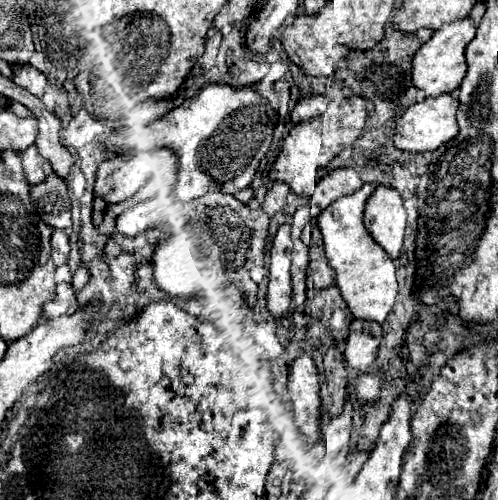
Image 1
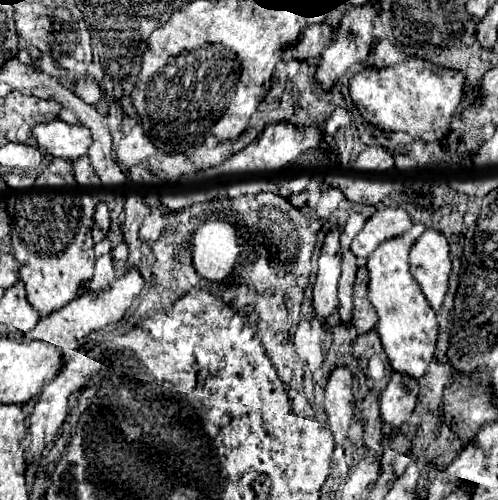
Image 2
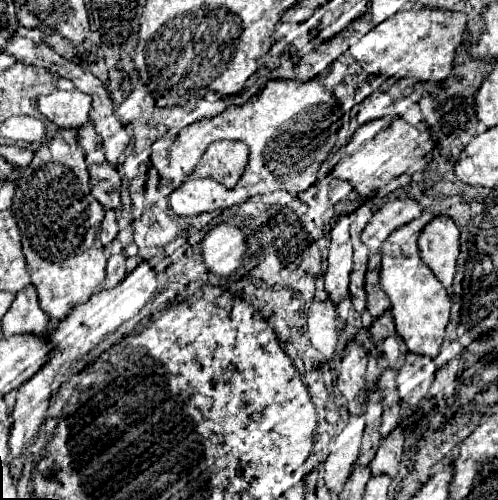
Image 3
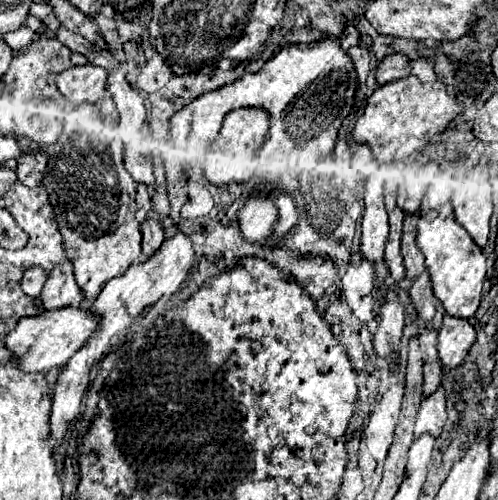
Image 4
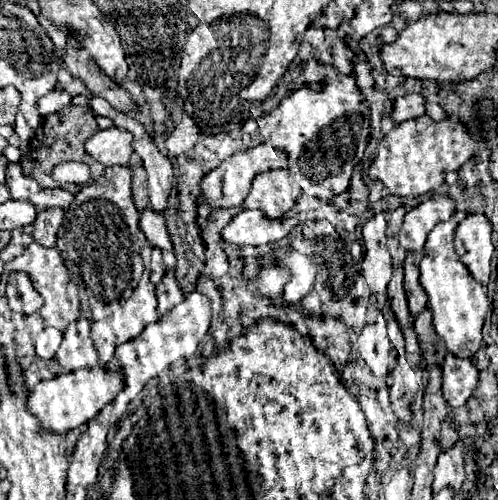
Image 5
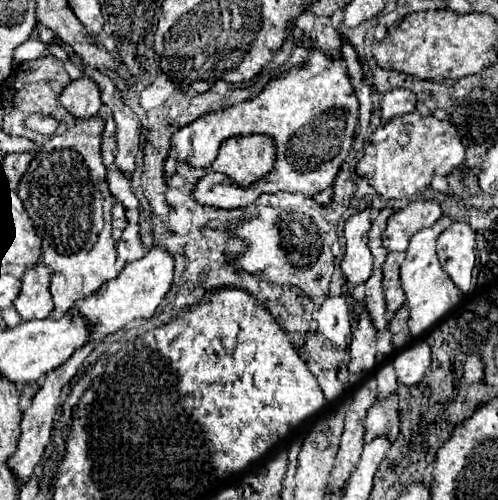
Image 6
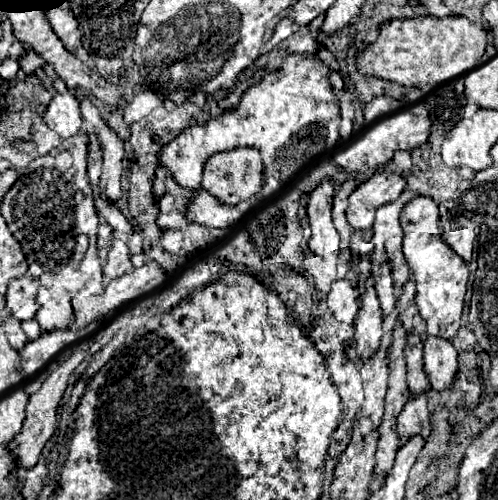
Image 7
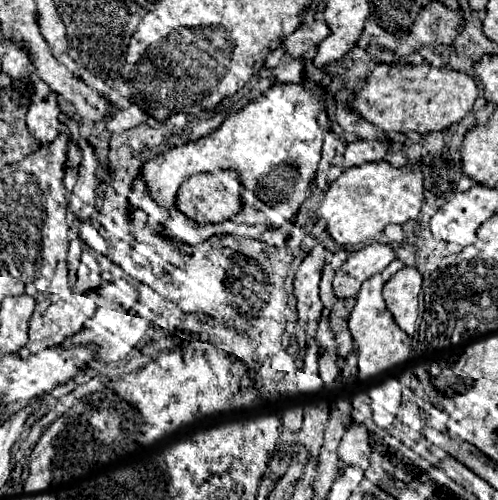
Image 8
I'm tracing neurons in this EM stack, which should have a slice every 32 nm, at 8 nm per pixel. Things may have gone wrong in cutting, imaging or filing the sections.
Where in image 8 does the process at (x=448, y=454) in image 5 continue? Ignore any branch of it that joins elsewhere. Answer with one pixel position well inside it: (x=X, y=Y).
(x=355, y=448)

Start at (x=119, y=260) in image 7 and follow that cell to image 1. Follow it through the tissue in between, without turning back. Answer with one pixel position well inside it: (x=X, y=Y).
(x=65, y=304)

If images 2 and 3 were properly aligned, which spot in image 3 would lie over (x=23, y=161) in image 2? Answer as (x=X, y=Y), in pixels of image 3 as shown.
(x=25, y=133)

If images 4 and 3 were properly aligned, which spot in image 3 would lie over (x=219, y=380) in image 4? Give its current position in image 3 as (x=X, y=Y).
(x=178, y=408)

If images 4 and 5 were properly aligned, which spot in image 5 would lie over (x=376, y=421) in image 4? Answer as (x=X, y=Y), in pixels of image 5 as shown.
(x=394, y=481)

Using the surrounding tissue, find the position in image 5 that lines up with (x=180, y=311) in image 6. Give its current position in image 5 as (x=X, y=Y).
(x=221, y=347)

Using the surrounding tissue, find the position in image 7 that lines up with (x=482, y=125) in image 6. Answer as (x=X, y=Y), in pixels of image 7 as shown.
(x=447, y=105)

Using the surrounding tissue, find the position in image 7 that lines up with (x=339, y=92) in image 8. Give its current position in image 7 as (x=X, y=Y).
(x=352, y=51)

